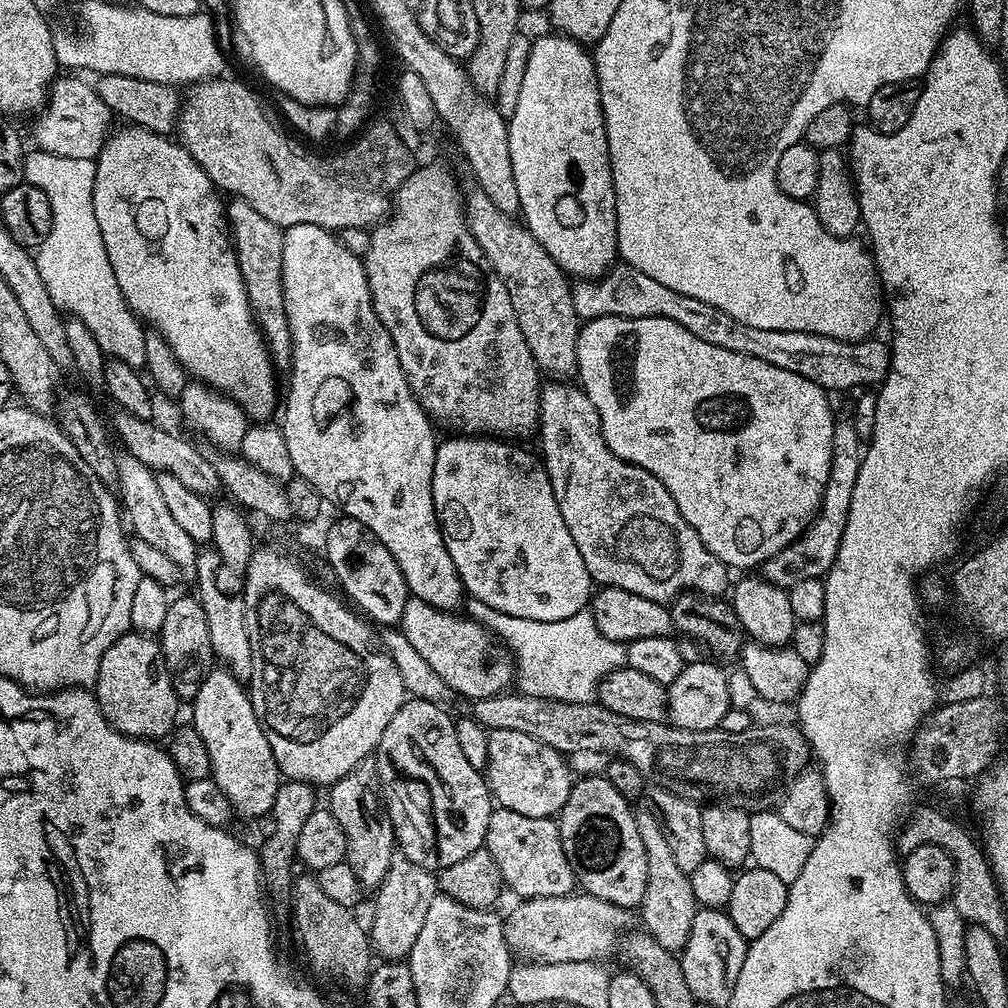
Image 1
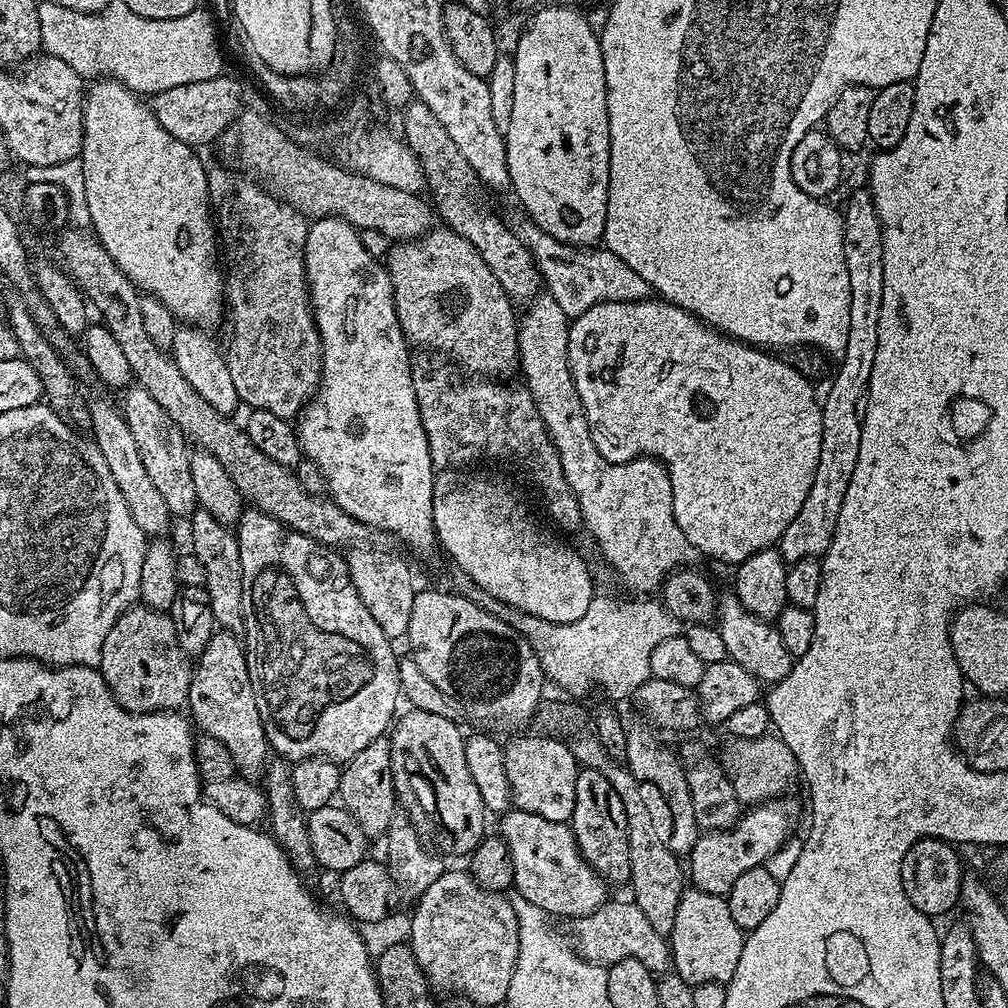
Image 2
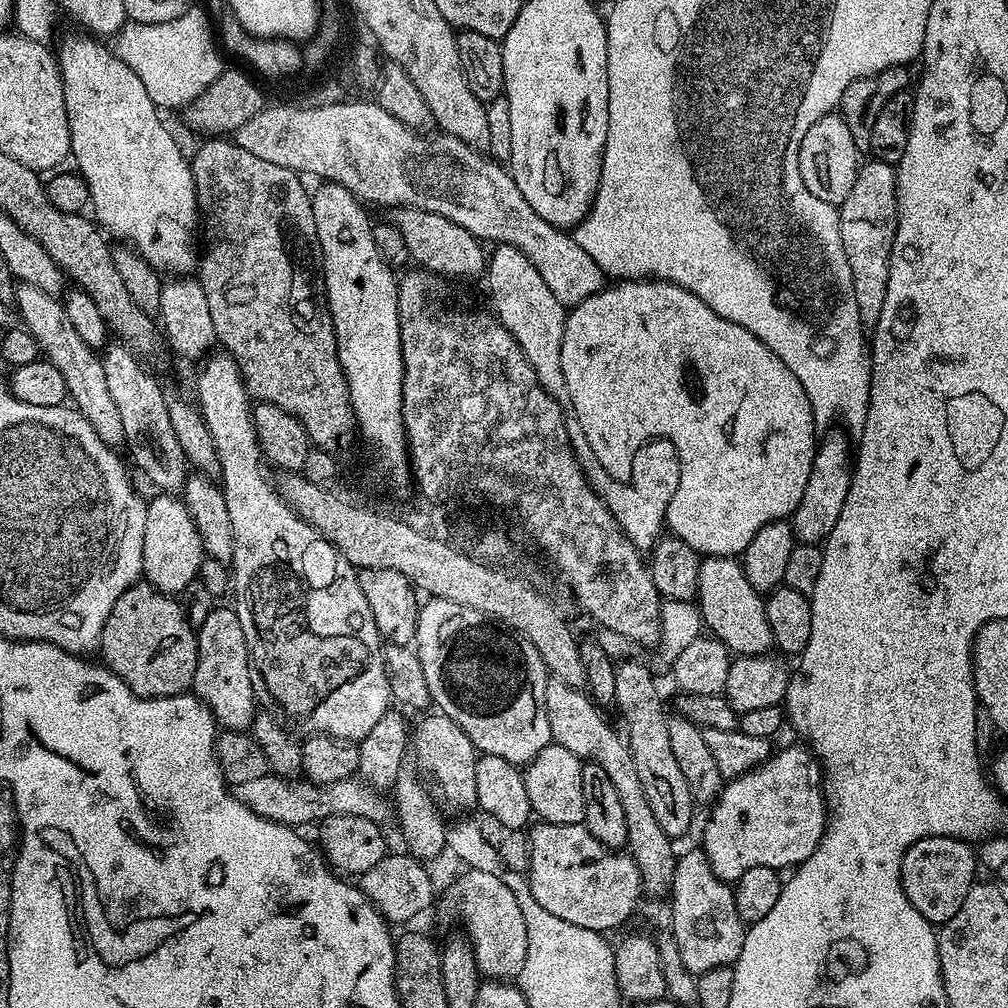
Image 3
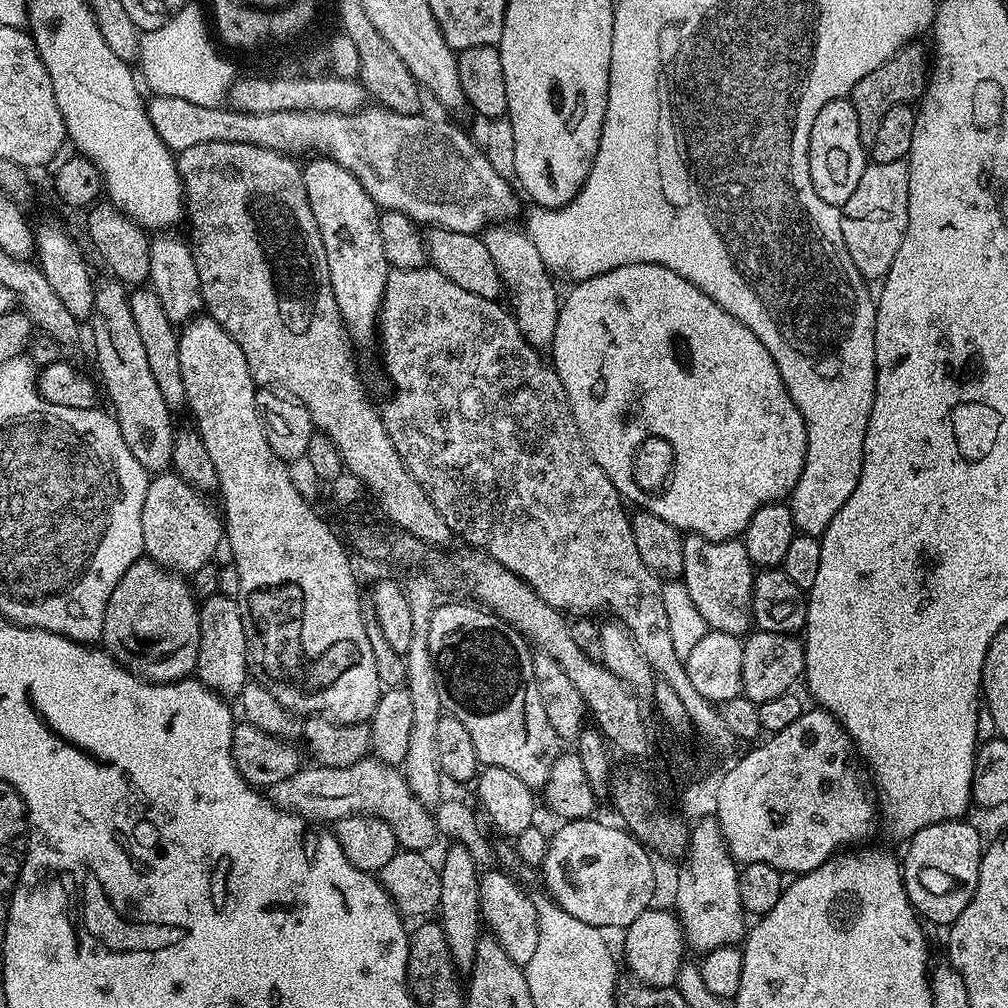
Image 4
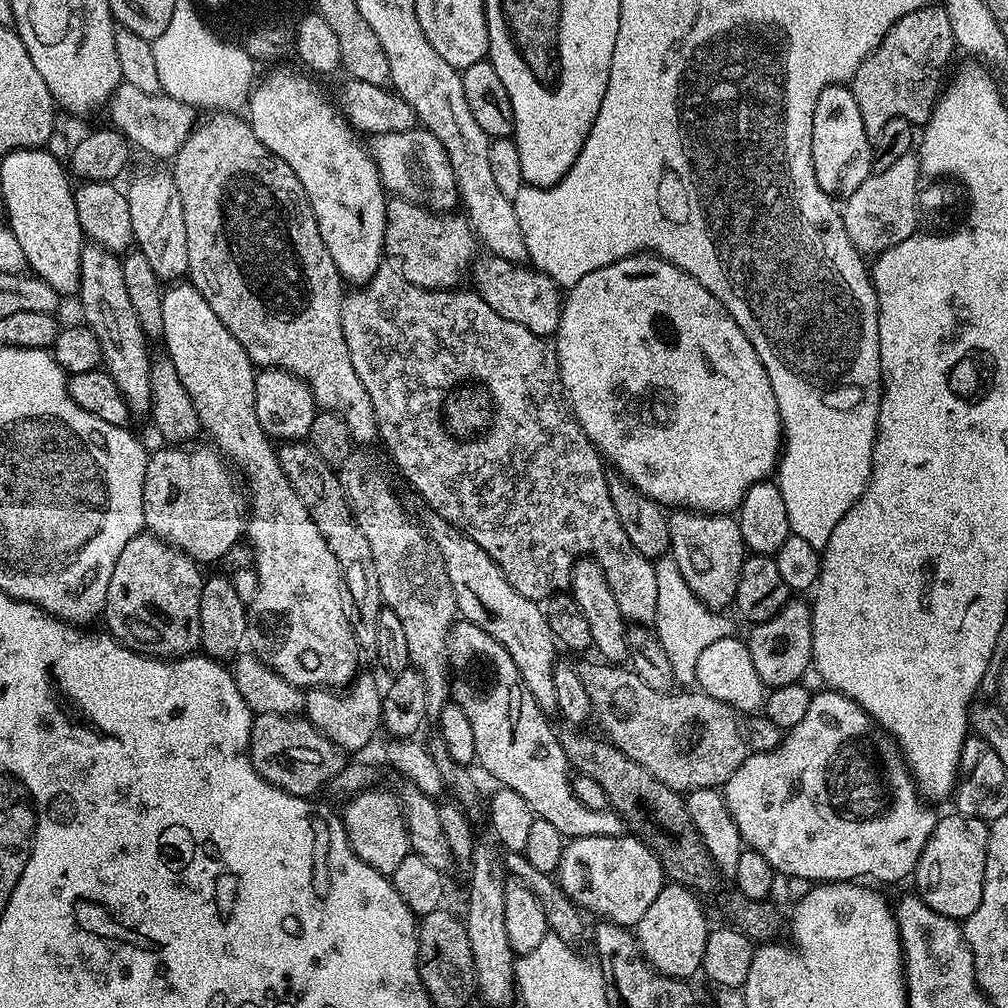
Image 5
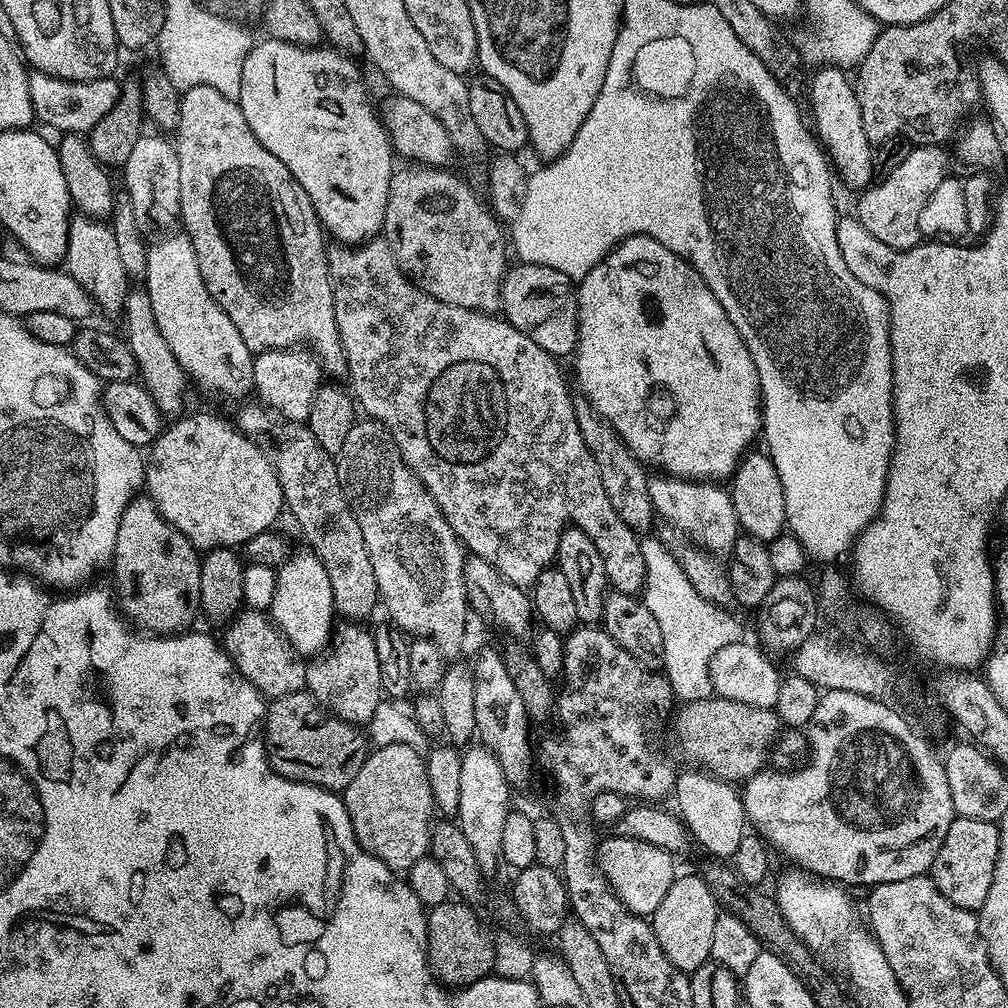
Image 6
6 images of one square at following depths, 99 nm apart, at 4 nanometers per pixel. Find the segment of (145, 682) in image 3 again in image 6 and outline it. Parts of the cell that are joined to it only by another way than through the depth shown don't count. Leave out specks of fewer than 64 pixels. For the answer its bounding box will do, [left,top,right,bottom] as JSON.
[110,500,201,636]

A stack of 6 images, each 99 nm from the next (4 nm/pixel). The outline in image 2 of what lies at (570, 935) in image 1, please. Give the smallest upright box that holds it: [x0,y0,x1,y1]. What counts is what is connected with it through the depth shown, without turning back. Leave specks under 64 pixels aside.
[574,899,672,974]

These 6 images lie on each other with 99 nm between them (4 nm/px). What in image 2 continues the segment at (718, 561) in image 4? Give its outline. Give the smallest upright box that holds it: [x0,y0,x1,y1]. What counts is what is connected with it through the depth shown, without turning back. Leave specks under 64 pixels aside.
[718,591,794,685]

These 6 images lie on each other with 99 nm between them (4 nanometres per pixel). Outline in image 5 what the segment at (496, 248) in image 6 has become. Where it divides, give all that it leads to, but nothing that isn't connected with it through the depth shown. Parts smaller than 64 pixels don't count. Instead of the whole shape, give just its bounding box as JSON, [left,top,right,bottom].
[384,198,478,290]

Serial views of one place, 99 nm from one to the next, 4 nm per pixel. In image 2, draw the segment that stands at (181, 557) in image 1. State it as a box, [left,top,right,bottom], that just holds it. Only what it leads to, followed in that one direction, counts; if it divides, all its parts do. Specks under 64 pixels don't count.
[88,400,170,538]

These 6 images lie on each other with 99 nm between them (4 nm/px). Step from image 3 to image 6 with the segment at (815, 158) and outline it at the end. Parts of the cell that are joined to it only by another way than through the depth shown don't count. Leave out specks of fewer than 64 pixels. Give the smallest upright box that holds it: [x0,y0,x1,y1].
[811,66,874,190]

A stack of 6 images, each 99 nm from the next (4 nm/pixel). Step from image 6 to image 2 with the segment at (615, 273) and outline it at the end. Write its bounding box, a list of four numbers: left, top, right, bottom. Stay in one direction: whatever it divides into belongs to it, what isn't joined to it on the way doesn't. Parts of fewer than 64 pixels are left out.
[568,298,822,566]

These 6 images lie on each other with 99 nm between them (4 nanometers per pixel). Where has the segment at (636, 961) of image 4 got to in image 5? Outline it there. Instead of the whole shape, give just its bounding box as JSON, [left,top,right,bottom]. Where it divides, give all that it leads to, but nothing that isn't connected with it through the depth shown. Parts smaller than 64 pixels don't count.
[634,883,710,980]

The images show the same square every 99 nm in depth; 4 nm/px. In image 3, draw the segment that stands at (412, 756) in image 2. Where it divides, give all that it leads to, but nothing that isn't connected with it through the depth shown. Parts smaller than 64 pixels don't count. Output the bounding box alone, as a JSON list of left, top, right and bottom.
[410,714,477,808]

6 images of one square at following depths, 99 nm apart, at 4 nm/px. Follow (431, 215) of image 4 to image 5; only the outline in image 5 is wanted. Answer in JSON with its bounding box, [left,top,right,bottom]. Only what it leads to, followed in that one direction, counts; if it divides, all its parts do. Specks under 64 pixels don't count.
[106,83,457,214]

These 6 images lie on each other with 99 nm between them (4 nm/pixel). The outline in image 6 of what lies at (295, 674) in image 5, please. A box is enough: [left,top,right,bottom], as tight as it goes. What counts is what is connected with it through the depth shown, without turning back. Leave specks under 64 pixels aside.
[146,235,337,658]

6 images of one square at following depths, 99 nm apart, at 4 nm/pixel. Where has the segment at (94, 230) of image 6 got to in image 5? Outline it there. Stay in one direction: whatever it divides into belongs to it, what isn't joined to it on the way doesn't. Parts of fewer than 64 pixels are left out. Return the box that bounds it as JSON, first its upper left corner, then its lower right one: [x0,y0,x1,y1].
[78,242,152,417]

